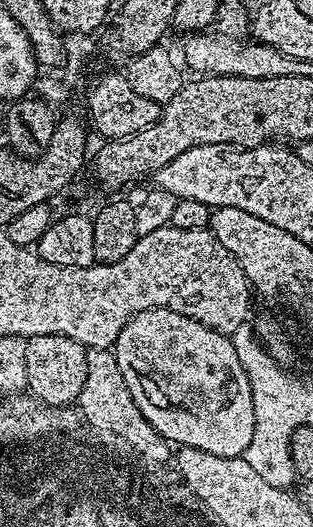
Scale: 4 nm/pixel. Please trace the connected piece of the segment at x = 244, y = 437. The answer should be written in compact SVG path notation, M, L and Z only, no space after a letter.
M146 309L140 313L135 313L125 323L121 335L117 335L113 352L117 359L117 367L121 367L121 376L125 378L125 387L129 387L129 395L133 395L133 403L141 411L141 415L148 423L159 432L163 440L170 442L172 446L182 447L184 449L197 449L205 451L209 455L221 455L222 457L241 457L246 448L249 447L251 438L253 438L254 427L254 407L253 394L250 390L249 378L241 367L240 360L237 359L237 352L233 349L233 343L230 336L225 333L219 333L215 329L205 327L197 323L197 319L189 319L177 311L168 309Z

